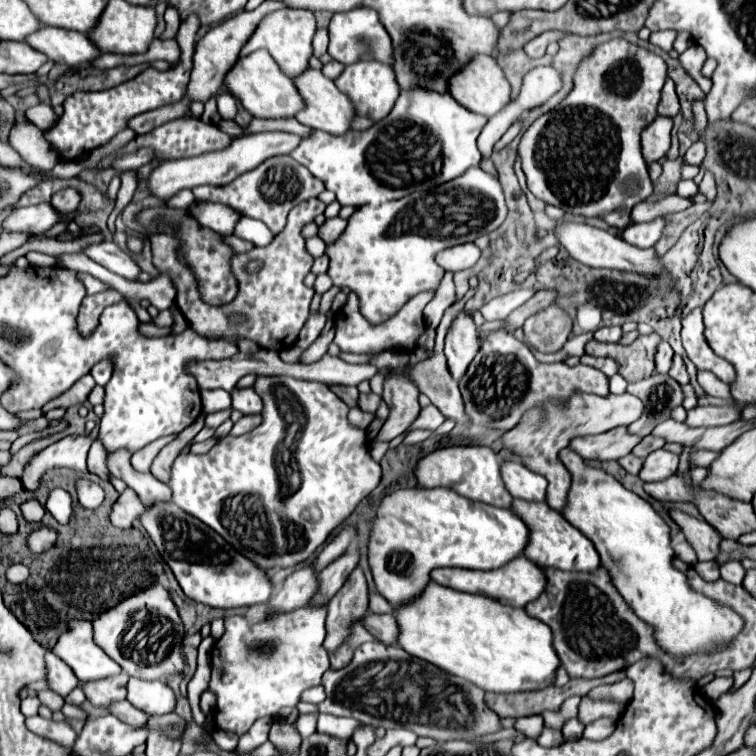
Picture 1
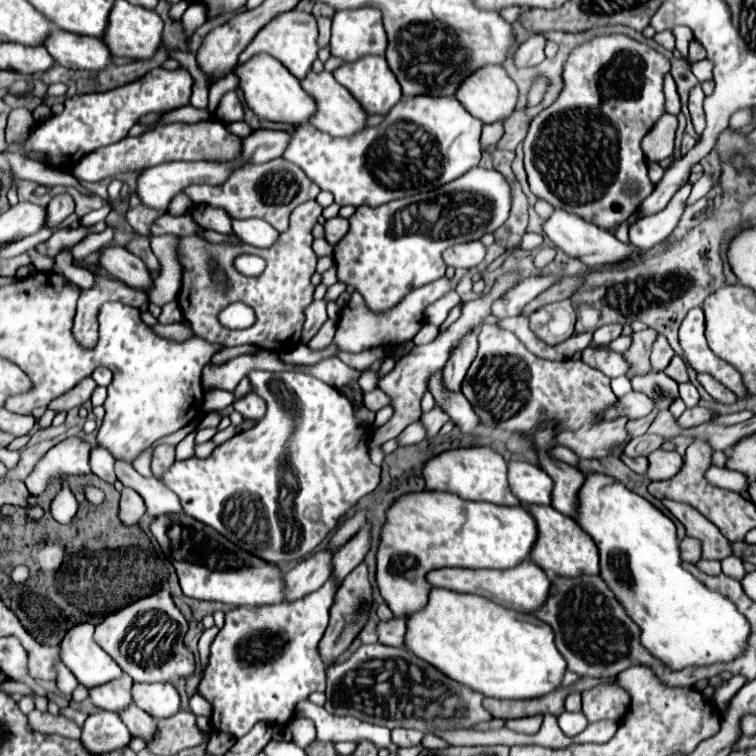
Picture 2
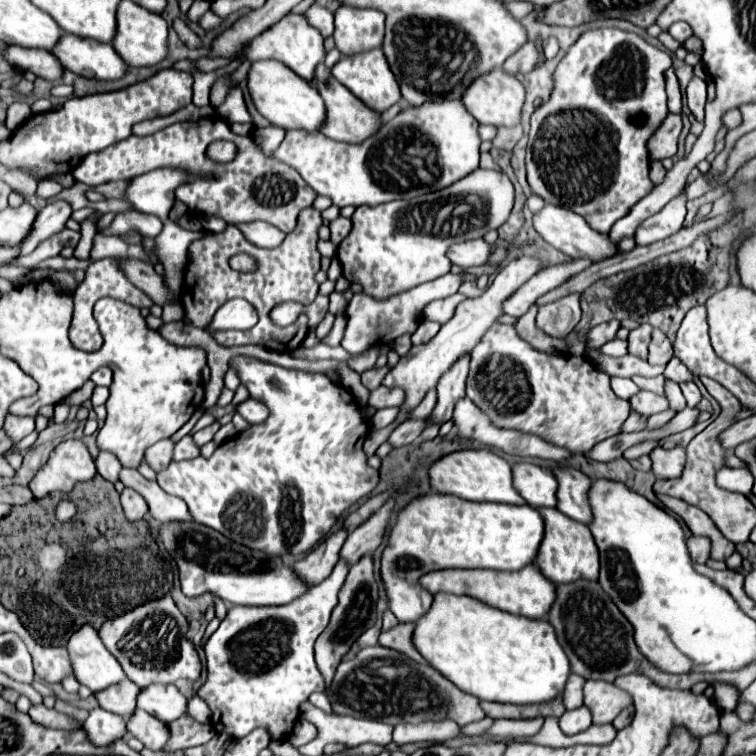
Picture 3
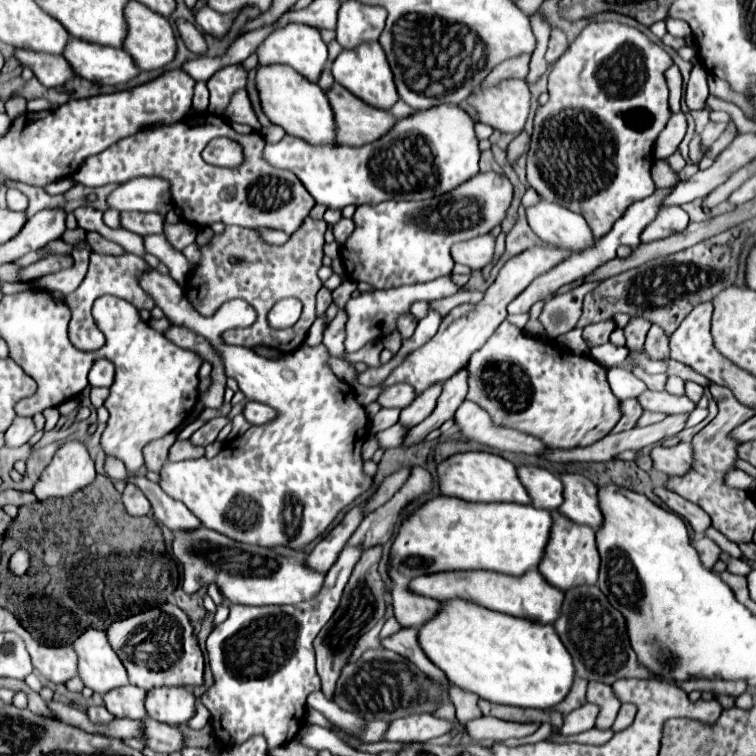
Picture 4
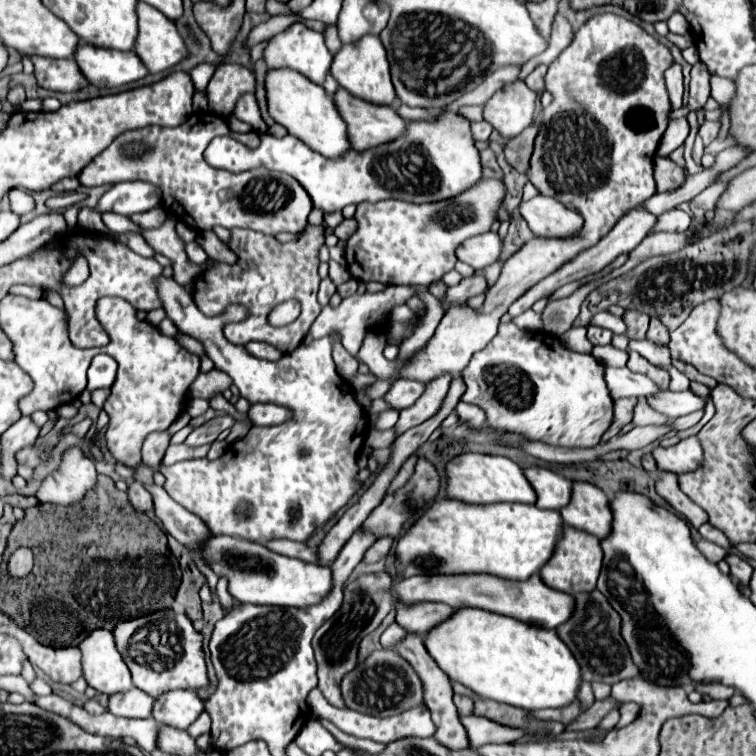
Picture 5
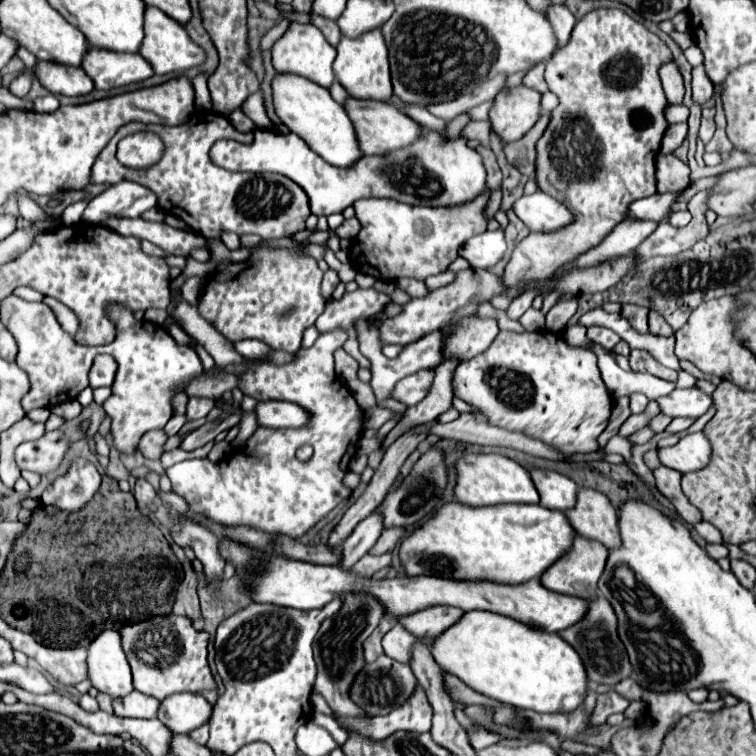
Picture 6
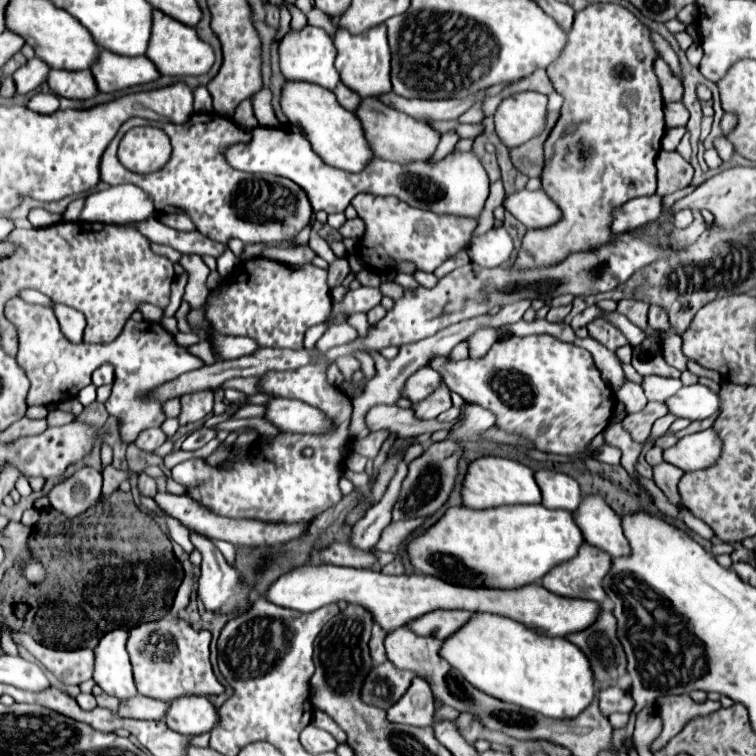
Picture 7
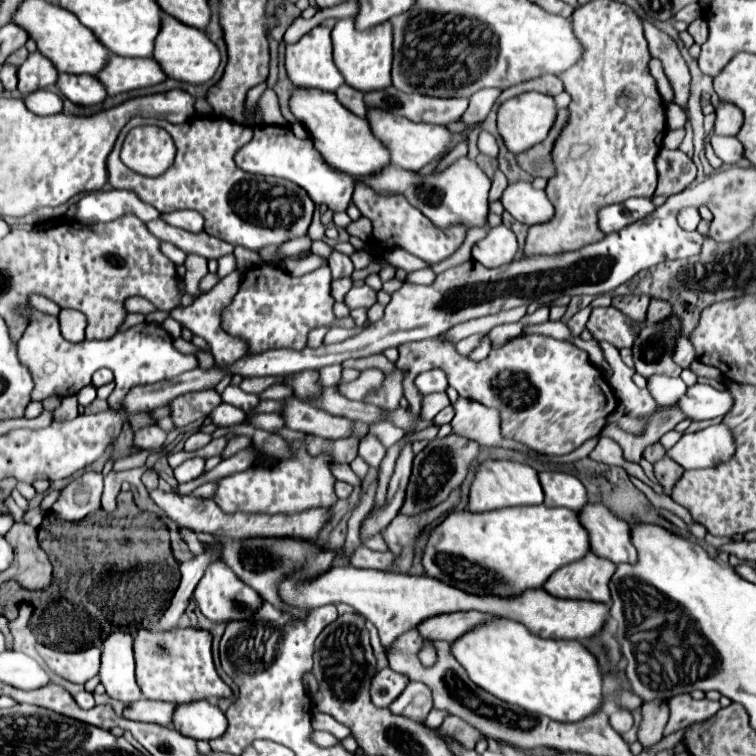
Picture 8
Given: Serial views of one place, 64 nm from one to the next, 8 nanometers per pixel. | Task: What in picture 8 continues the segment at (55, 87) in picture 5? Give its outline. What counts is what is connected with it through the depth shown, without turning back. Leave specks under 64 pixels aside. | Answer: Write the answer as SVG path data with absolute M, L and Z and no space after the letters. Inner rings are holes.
M60 74L60 84L56 84L60 94L74 104L94 106L106 100L106 86L94 76L64 76Z

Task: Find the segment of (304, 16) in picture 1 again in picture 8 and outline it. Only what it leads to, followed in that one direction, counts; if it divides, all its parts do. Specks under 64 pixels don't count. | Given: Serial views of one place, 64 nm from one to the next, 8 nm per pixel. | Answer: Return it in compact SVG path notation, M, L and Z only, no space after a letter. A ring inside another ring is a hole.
M316 26L308 34L304 34L296 44L286 46L286 72L296 88L316 88L324 92L336 92L344 84L344 78L332 58L332 40L328 26Z

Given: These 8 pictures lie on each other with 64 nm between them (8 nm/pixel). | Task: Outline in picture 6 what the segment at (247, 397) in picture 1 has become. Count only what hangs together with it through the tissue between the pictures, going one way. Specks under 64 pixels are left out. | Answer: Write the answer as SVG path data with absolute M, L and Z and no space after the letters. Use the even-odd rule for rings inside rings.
M268 400L256 406L256 418L260 426L268 428L302 428L310 422L310 412L294 402Z

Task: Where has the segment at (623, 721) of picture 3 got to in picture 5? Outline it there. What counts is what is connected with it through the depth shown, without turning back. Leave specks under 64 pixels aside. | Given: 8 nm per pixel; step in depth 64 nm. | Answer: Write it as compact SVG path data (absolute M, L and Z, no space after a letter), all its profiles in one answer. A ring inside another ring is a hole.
M622 704L622 708L620 708L620 728L622 726L628 726L630 722L634 722L636 720L636 716L638 716L638 708L636 708L636 704Z

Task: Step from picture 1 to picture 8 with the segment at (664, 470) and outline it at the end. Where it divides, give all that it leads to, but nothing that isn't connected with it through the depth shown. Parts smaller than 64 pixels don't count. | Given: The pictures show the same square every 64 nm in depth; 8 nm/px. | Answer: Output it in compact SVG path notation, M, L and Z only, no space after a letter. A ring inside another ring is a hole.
M726 424L708 426L694 434L684 434L666 454L686 470L712 468L728 462L736 452L736 440Z

